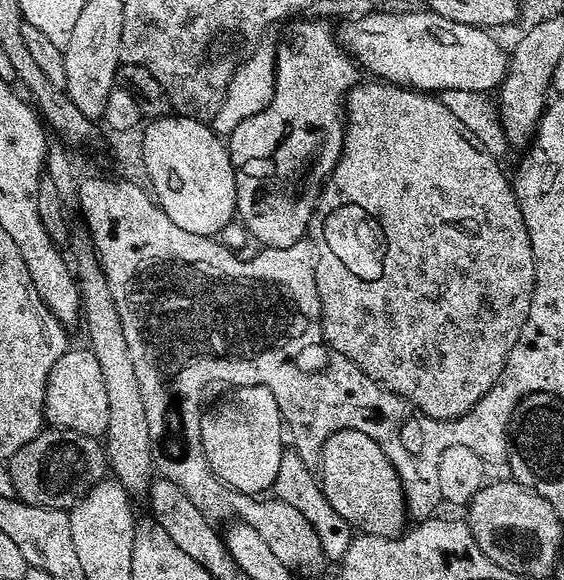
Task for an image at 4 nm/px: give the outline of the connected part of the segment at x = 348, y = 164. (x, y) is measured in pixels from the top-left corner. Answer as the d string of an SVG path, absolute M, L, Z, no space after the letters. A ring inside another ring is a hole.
M369 82L373 84L358 84L349 89L348 96L343 100L343 119L345 122L345 141L343 142L343 150L339 162L335 166L335 170L325 177L321 185L321 194L317 197L317 205L313 211L313 217L309 223L308 239L312 243L314 254L314 270L315 282L318 286L319 302L321 303L321 334L324 343L328 344L333 351L343 354L351 362L355 362L355 366L359 366L359 370L363 370L363 374L367 374L375 382L379 382L387 390L391 390L396 396L401 396L409 401L410 405L416 411L427 414L436 420L458 420L463 414L467 414L479 402L479 398L483 398L483 394L487 394L487 390L491 390L491 386L499 378L499 374L503 370L503 366L507 362L507 354L511 354L511 346L515 346L515 342L519 338L519 334L523 330L523 326L527 322L527 314L531 310L531 298L533 297L533 287L535 286L535 278L537 277L537 267L533 261L533 251L531 250L531 238L527 234L527 226L523 222L523 214L519 210L519 202L517 195L513 193L513 186L510 177L505 176L503 169L497 165L498 157L493 155L465 128L462 122L447 110L447 106L443 104L441 99L436 95L428 92L419 92L404 86L390 84L388 82Z

